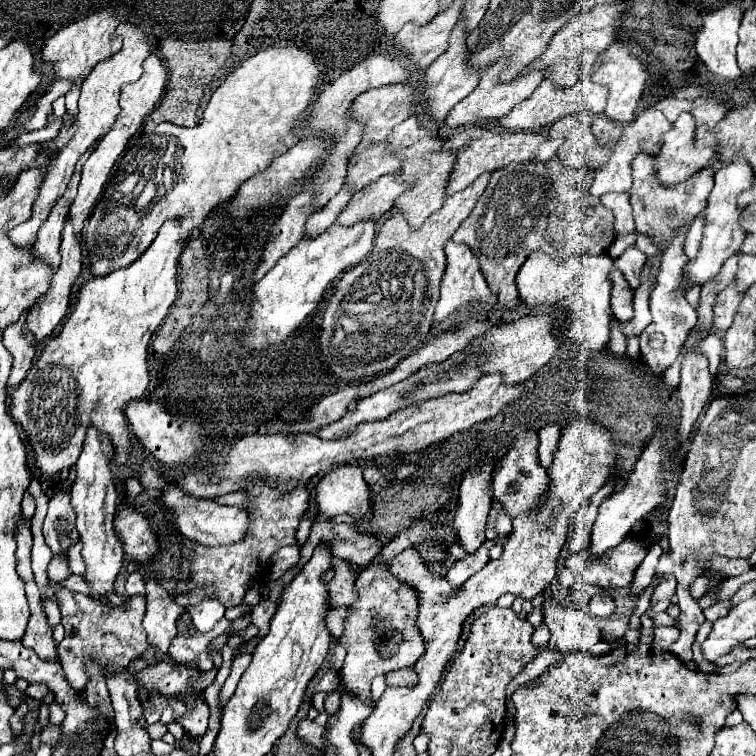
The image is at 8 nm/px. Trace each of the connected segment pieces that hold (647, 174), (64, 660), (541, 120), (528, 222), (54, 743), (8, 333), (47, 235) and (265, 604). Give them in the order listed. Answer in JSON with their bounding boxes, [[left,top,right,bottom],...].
[[630,152,714,248],[48,582,146,690],[498,80,610,132],[454,156,616,310],[40,722,62,750],[4,310,36,386],[34,148,94,268],[251,599,277,638]]

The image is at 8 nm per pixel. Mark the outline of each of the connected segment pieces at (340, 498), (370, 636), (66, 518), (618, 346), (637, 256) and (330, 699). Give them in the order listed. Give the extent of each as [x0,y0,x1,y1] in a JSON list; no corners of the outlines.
[[316,464,370,520],[340,520,458,704],[44,490,78,554],[610,316,626,354],[616,246,646,290],[324,692,341,714]]

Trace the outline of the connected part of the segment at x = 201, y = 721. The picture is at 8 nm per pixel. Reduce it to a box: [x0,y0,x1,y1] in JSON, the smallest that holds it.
[178,702,208,732]

